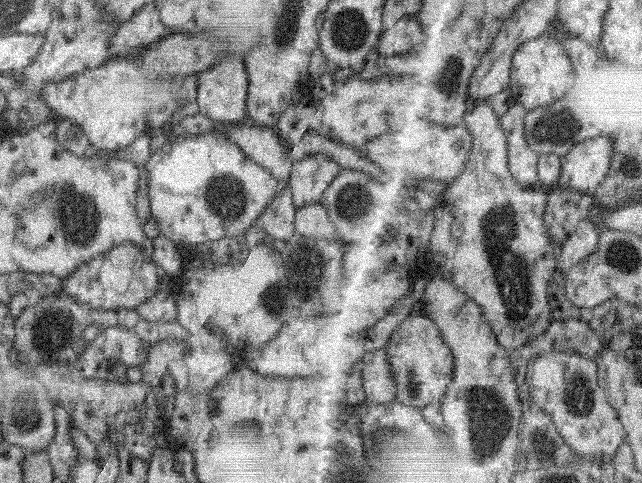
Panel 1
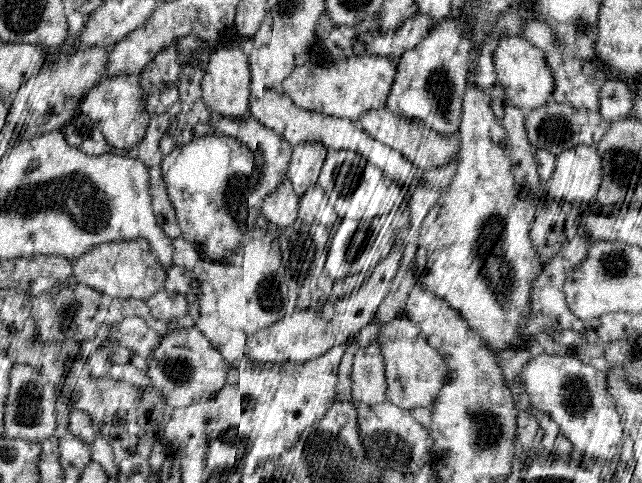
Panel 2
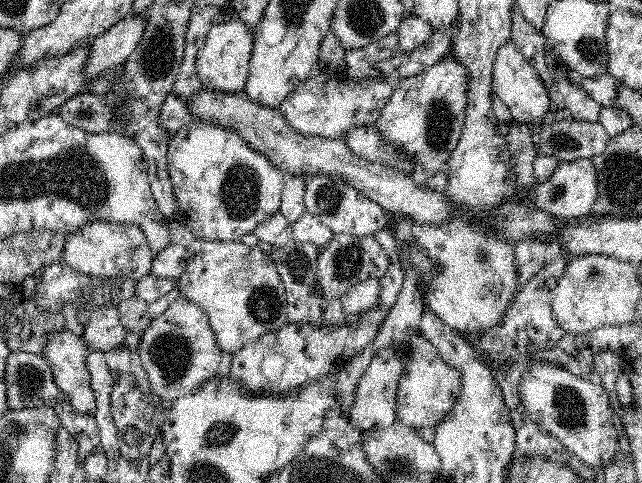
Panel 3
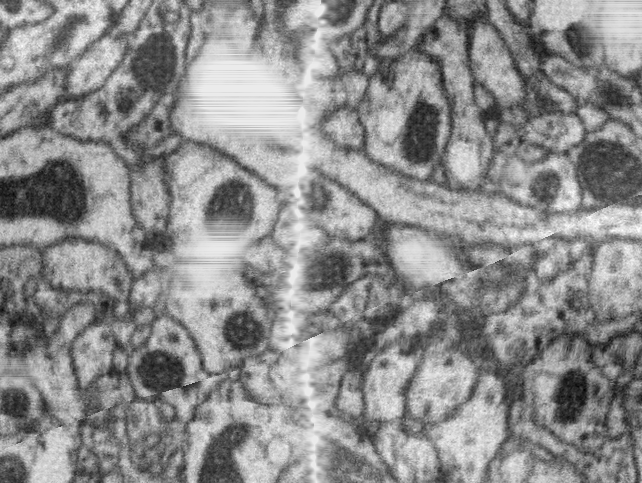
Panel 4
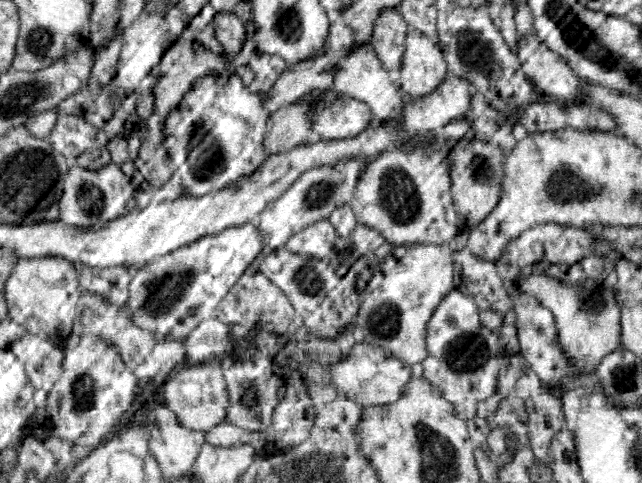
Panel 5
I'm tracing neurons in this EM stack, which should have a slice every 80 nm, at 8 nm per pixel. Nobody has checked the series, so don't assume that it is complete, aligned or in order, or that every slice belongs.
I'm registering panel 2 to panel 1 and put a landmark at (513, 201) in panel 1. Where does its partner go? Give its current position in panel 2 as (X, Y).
(510, 203)

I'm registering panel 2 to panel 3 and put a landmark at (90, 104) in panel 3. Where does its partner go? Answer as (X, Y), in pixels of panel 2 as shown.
(94, 124)

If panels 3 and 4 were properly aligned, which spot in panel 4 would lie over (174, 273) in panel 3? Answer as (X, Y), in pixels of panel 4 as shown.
(155, 295)

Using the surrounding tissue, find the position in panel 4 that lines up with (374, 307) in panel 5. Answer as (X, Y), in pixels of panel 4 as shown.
(249, 322)

